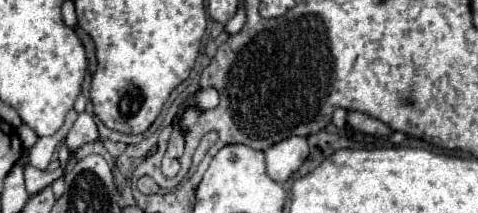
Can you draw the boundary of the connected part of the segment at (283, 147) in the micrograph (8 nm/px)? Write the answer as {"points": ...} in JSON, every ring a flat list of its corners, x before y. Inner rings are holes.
{"points":[[288,137,276,145,272,145,266,155,266,167,270,179,276,183,286,183,306,161,310,149,306,137]]}

